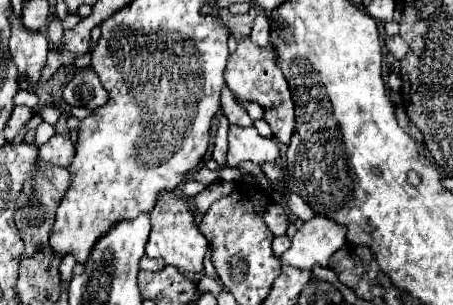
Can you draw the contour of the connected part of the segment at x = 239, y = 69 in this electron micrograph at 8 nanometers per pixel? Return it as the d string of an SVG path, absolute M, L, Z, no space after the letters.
M247 37L243 41L239 41L237 51L229 57L227 61L227 69L225 69L225 81L227 87L243 101L253 101L257 105L263 107L265 115L263 119L269 123L273 137L283 143L289 145L291 135L293 135L293 127L295 127L295 107L293 107L293 99L289 93L289 85L281 73L281 69L275 65L275 53L271 47L257 47L253 45L253 41Z

